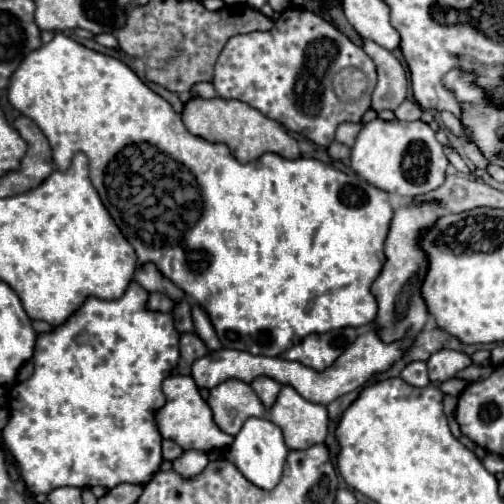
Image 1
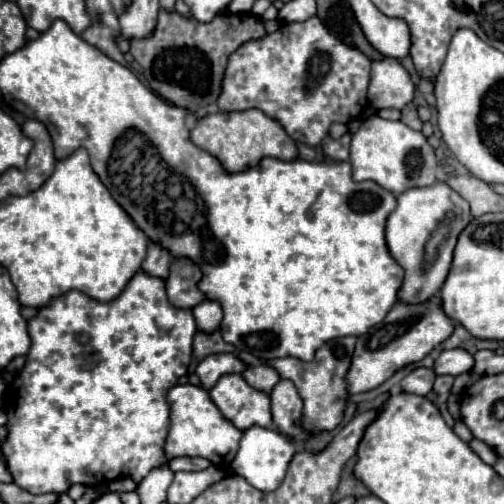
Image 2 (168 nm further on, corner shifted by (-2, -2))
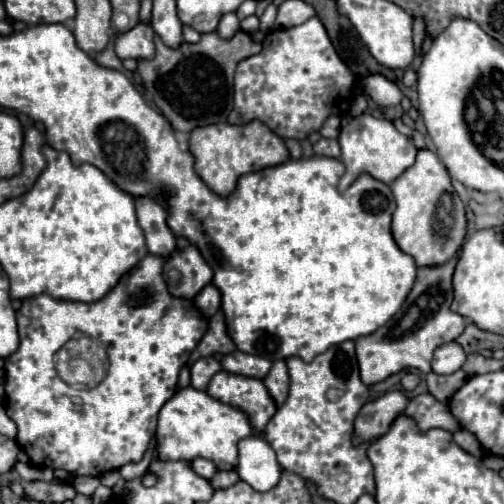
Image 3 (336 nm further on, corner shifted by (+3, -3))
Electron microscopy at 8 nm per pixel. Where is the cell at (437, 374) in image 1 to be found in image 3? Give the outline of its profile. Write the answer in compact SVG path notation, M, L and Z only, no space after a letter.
M444 343L434 351L432 359L432 371L438 375L450 375L458 371L466 361L466 353L458 343Z

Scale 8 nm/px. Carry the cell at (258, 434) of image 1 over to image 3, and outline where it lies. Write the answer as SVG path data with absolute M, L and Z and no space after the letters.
M250 435L238 443L238 475L256 491L270 491L278 481L282 467L270 443L260 435Z

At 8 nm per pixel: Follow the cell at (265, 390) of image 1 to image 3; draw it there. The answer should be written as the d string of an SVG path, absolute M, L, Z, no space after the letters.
M234 351L222 359L222 367L228 373L242 375L242 377L254 377L254 379L264 379L268 375L272 361L258 357L258 355L248 355L242 351Z

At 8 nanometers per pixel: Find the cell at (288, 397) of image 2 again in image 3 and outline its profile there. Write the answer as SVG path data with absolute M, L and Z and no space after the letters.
M276 361L270 369L270 373L264 379L264 385L268 387L272 399L282 405L288 397L288 387L290 387L290 379L288 379L288 369L284 361Z

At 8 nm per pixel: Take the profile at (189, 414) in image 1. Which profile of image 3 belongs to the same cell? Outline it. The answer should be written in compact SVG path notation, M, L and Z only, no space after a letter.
M194 387L178 389L172 399L164 403L158 413L158 427L156 427L156 449L160 459L196 459L204 457L214 461L218 471L230 471L238 465L238 441L254 435L248 417L212 399L206 391L198 391Z

